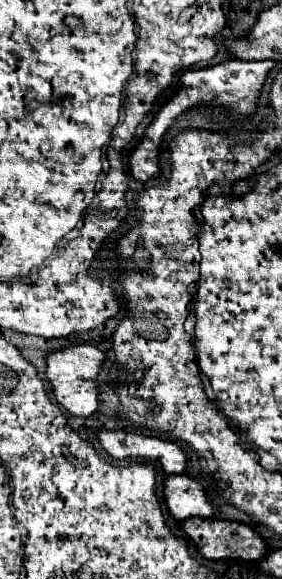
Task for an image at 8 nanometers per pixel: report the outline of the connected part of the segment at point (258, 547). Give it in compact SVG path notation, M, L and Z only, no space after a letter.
M188 518L180 522L180 530L196 544L198 552L206 560L222 560L222 558L242 558L248 562L254 562L266 554L264 540L246 524L242 522L230 522L220 518Z

